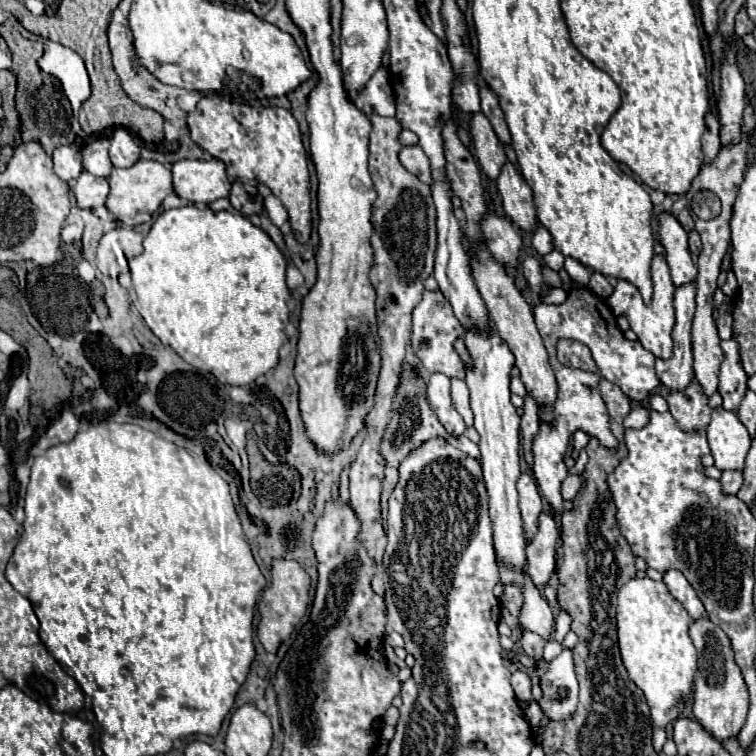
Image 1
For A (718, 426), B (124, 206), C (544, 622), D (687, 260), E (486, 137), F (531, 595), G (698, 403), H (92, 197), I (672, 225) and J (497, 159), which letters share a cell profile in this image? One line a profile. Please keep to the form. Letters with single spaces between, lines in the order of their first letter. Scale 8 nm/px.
A
B
C F
D I
E J
G
H

